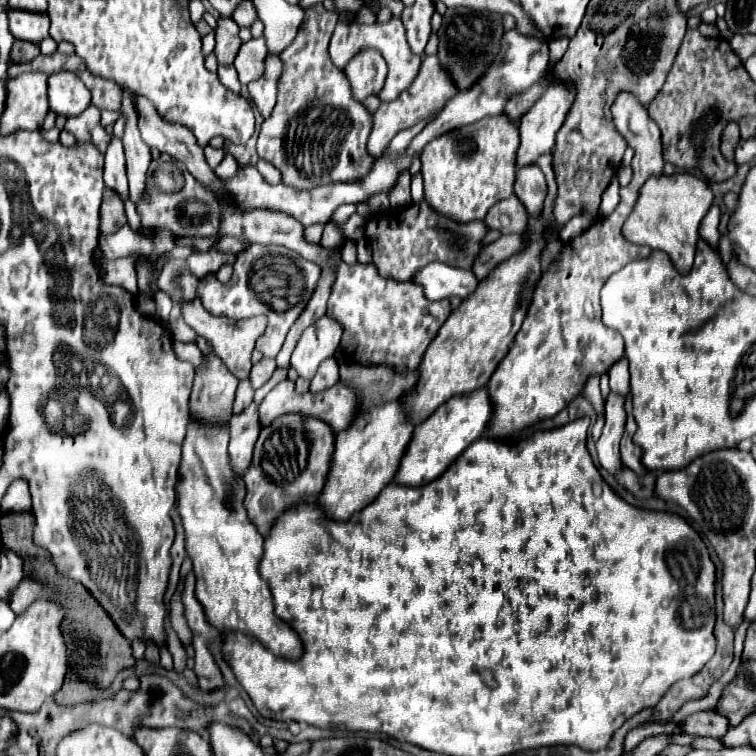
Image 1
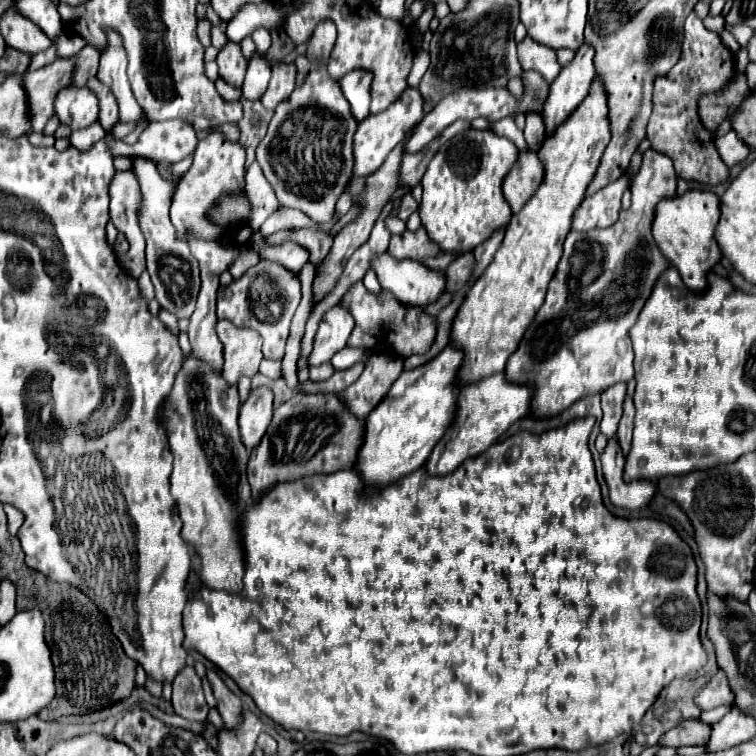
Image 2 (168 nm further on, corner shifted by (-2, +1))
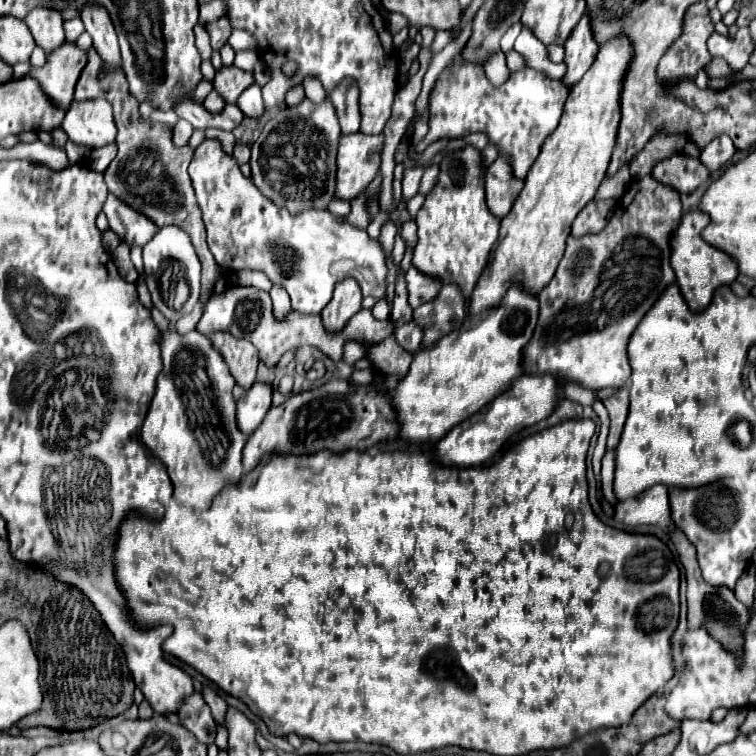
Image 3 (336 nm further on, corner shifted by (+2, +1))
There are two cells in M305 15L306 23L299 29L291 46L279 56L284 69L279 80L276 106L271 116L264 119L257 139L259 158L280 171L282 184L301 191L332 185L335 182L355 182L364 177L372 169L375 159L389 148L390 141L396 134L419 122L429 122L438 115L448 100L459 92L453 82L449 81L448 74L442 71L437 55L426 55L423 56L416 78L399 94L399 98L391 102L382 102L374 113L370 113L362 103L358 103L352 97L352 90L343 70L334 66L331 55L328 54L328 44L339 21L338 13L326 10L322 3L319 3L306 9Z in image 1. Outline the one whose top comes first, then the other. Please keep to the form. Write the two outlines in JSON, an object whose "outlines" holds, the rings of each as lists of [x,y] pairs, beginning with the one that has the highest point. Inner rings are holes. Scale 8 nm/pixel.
{"outlines":[[[[319,3],[306,9],[305,15],[306,23],[299,29],[291,46],[279,56],[284,69],[279,80],[276,106],[271,116],[264,119],[257,139],[259,158],[280,171],[282,184],[301,191],[335,182],[355,182],[368,174],[375,162],[368,154],[368,149],[365,149],[369,131],[372,130],[373,113],[352,97],[352,90],[343,70],[334,66],[331,55],[328,54],[328,44],[339,21],[338,13],[326,10]]],[[[437,55],[423,56],[423,62],[412,84],[406,90],[403,90],[403,93],[399,94],[399,98],[391,102],[382,102],[380,107],[374,111],[372,130],[369,131],[368,140],[365,143],[368,154],[373,159],[379,158],[389,148],[390,141],[396,134],[399,134],[401,130],[419,124],[419,122],[429,122],[435,115],[438,115],[448,100],[451,100],[458,92],[459,90],[453,85],[453,82],[449,81],[448,74],[442,71],[439,61],[437,61]]]]}

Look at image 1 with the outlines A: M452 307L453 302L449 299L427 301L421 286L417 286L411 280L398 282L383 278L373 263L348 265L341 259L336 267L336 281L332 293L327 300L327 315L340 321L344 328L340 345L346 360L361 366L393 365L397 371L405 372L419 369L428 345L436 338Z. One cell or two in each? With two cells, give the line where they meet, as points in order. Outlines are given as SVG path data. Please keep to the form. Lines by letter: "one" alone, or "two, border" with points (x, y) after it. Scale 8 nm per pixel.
A: one

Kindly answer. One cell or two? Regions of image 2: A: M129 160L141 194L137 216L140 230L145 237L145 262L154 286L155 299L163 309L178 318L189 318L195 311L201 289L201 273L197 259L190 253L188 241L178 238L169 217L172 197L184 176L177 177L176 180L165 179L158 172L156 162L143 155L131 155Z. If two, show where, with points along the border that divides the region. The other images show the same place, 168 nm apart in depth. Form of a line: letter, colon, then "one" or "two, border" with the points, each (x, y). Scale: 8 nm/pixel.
A: one

